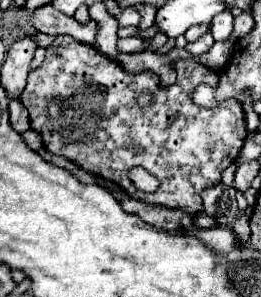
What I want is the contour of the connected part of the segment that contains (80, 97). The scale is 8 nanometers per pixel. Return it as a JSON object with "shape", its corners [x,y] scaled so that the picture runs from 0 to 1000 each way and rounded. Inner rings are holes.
{"shape":[[[226,118],[203,152],[180,158],[172,205],[149,232],[119,239],[103,259],[103,293],[80,313],[80,347],[103,360],[119,394],[119,434],[157,448],[165,488],[188,515],[234,522],[280,549],[295,549],[318,576],[395,596],[410,609],[448,616],[494,663],[548,677],[563,690],[686,704],[716,724],[778,717],[770,643],[785,630],[816,630],[847,616],[847,582],[885,549],[900,549],[939,461],[939,387],[923,347],[908,333],[862,340],[847,360],[785,367],[739,347],[739,293],[785,279],[831,293],[839,253],[785,219],[739,199],[693,199],[670,212],[678,279],[655,293],[609,286],[609,253],[594,246],[533,246],[502,253],[471,239],[441,205],[418,205],[402,185],[364,172],[349,152],[303,145],[264,118]],[[571,313],[571,354],[525,354],[525,320]],[[502,562],[556,562],[579,589],[594,589],[617,623],[594,650],[533,643],[502,603]]]}

